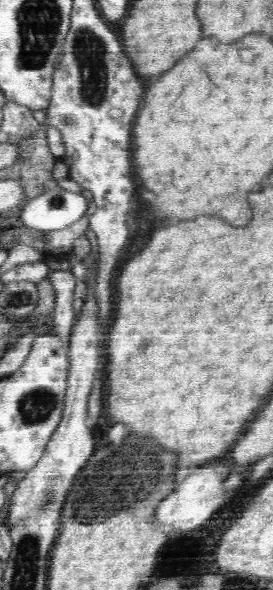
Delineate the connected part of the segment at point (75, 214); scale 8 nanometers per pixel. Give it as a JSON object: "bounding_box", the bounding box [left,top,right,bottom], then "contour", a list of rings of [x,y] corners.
{"bounding_box":[21,185,92,234],"contour":[[[52,185],[44,194],[29,199],[21,210],[26,227],[44,234],[75,224],[92,209],[85,194]]]}

